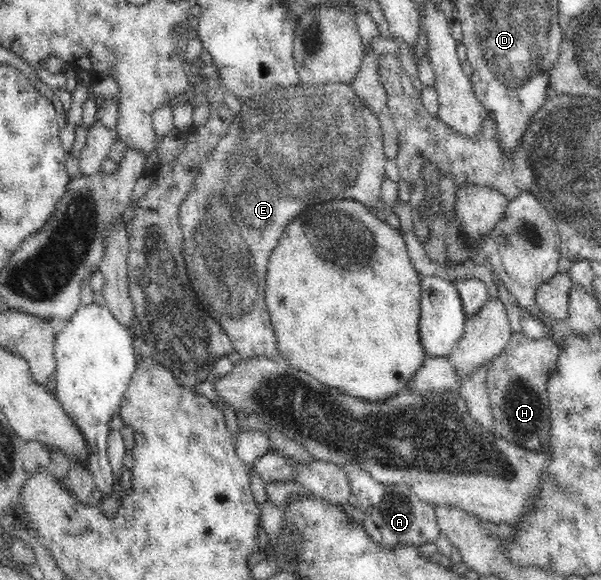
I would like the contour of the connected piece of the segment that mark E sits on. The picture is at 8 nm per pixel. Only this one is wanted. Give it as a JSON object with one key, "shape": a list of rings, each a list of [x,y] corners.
{"shape":[[[329,83],[315,86],[269,86],[263,89],[263,93],[257,93],[253,97],[247,98],[247,101],[241,102],[241,111],[239,115],[234,116],[232,125],[228,128],[228,133],[219,137],[219,142],[215,150],[211,151],[207,163],[203,164],[201,172],[195,175],[194,181],[191,181],[191,187],[187,191],[187,197],[183,197],[179,205],[177,218],[179,218],[179,229],[183,232],[183,261],[185,269],[189,273],[193,291],[197,293],[198,300],[203,304],[205,311],[209,313],[211,319],[223,328],[232,343],[232,350],[241,356],[241,360],[259,358],[271,359],[273,353],[279,347],[279,337],[275,333],[273,322],[266,304],[266,277],[267,266],[271,252],[274,247],[280,244],[282,233],[286,227],[300,213],[307,211],[312,206],[329,200],[350,199],[360,201],[372,210],[372,207],[378,207],[380,204],[380,189],[382,186],[383,175],[385,175],[384,165],[386,155],[384,154],[384,140],[381,133],[381,124],[377,117],[367,110],[367,106],[359,100],[355,90],[350,84]]]}

